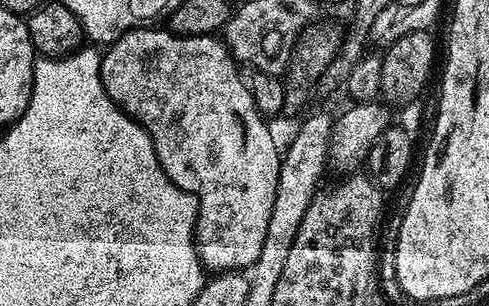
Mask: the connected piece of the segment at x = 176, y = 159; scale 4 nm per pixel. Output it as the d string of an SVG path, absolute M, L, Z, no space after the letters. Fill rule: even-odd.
M158 26L134 28L105 49L102 56L102 85L108 98L112 98L114 104L118 105L130 119L137 122L150 135L156 150L156 158L160 162L164 174L168 174L168 178L172 178L172 182L176 182L176 186L180 186L185 192L190 192L198 199L198 217L194 223L194 247L197 249L198 259L201 261L203 269L214 274L248 270L254 265L256 258L260 258L260 249L264 247L264 234L268 234L268 218L272 218L272 202L276 202L276 186L282 165L280 144L278 148L269 126L266 125L269 123L258 112L257 106L253 104L252 95L245 89L241 81L239 65L235 63L228 48L217 35L178 36L165 27L162 27L163 29L154 27Z

